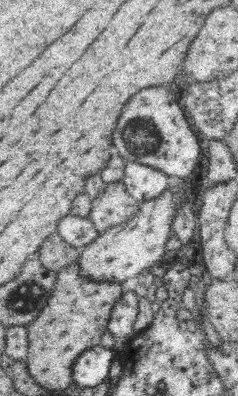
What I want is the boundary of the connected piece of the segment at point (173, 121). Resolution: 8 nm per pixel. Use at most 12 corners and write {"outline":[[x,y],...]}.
{"outline":[[161,86],[127,102],[123,158],[187,179],[203,144]]}

